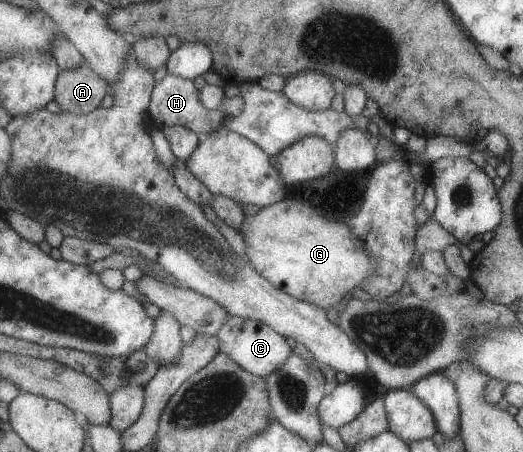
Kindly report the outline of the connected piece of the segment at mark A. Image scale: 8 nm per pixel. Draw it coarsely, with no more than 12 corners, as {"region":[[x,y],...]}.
{"region":[[89,64],[59,77],[63,112],[91,115],[114,93]]}

